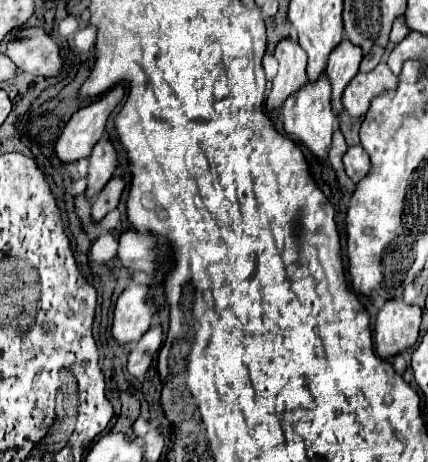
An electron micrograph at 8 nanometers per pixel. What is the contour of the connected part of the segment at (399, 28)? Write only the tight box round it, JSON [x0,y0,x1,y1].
[388,19,412,51]

